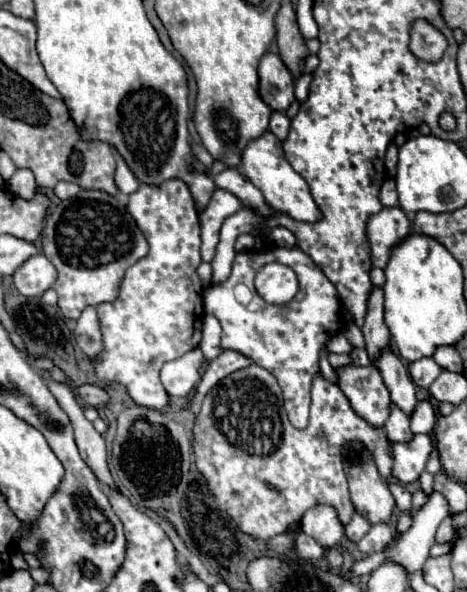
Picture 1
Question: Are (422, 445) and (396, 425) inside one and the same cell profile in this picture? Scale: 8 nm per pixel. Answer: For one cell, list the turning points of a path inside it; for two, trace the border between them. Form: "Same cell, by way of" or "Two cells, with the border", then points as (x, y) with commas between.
Two cells, with the border (390, 444), (396, 444), (397, 442), (410, 442), (415, 437), (415, 434)

